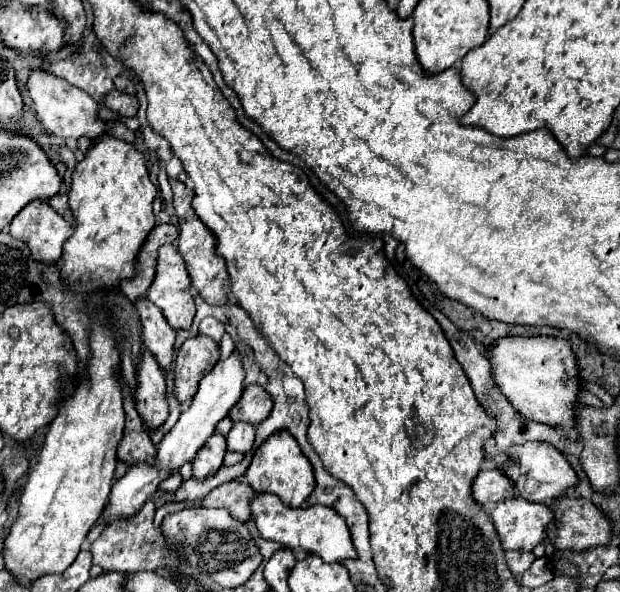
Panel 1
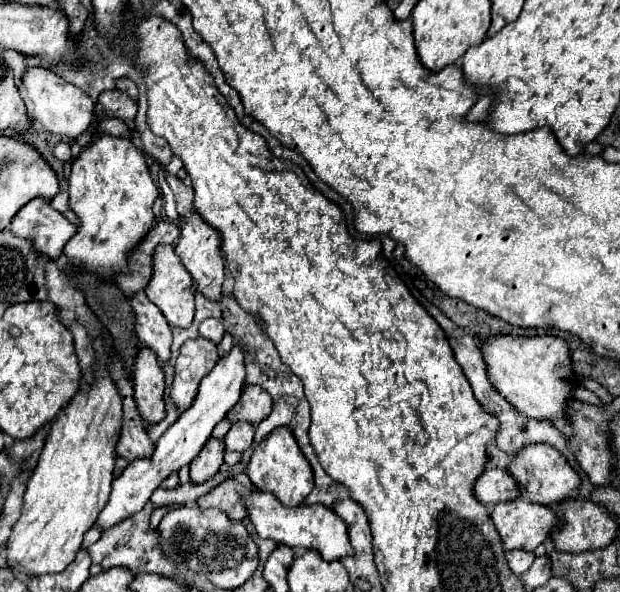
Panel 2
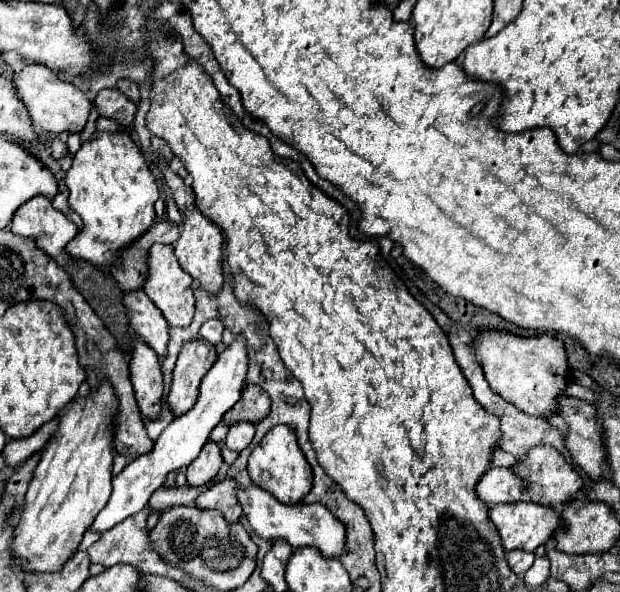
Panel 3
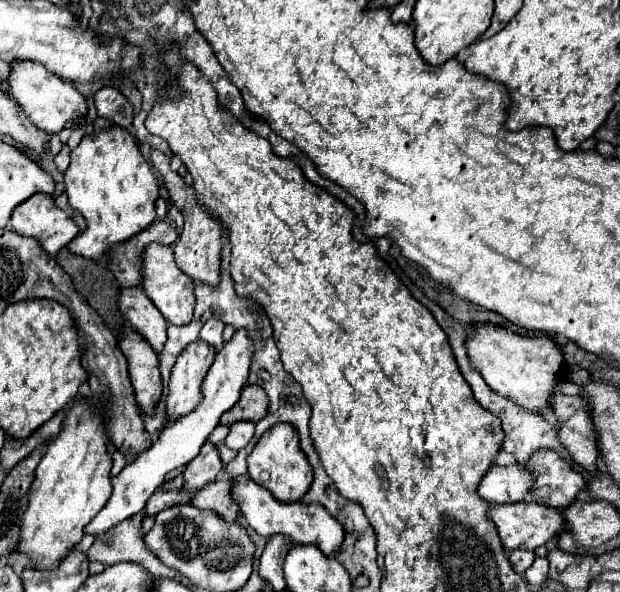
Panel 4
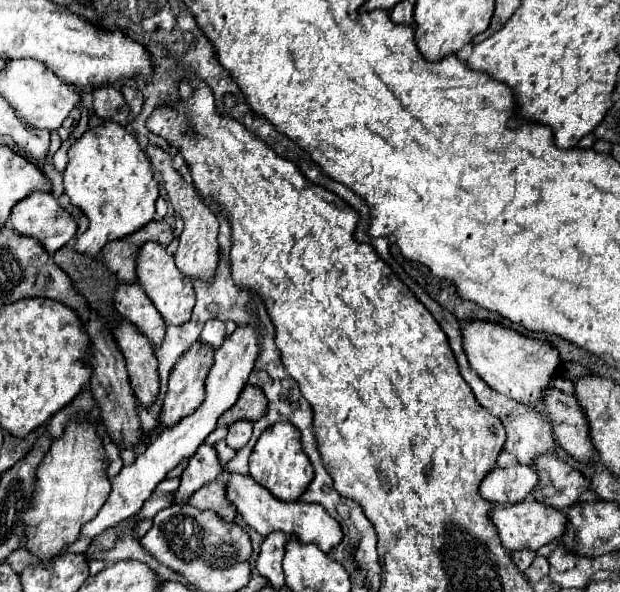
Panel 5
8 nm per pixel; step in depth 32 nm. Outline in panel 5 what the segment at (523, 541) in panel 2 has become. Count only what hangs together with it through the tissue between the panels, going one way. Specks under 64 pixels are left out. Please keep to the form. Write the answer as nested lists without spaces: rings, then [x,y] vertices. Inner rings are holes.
[[[524,500],[524,502],[512,504],[512,506],[496,506],[492,510],[490,518],[492,518],[492,522],[498,528],[502,544],[510,552],[524,550],[524,548],[538,550],[544,544],[550,544],[552,540],[558,540],[562,536],[562,532],[566,530],[566,524],[568,524],[568,516],[566,514],[562,514],[560,510],[556,510],[556,508],[548,506],[548,504],[540,504],[536,500]]]

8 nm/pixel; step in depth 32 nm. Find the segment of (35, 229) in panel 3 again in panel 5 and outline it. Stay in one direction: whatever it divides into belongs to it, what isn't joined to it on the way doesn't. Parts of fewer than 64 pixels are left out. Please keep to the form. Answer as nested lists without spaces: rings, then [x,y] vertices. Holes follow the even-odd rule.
[[[32,192],[26,198],[22,198],[16,208],[12,208],[12,228],[22,234],[22,236],[30,236],[36,238],[44,250],[48,254],[54,254],[58,248],[62,248],[64,244],[68,244],[74,234],[76,234],[76,222],[74,218],[58,204],[56,196],[52,192]]]

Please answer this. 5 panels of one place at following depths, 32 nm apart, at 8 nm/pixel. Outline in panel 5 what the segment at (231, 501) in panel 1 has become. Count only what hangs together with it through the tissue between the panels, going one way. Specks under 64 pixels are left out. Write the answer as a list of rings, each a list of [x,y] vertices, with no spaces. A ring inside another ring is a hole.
[[[214,480],[214,482],[204,484],[200,490],[196,490],[190,496],[188,504],[192,504],[194,508],[202,508],[202,510],[214,510],[226,522],[232,522],[236,516],[232,504],[228,504],[228,500],[224,496],[224,482],[222,480]]]

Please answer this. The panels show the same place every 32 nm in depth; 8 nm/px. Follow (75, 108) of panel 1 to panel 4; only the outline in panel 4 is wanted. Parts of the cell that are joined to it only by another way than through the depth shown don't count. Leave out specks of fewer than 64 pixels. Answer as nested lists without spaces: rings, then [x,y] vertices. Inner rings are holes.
[[[18,60],[10,66],[10,74],[2,80],[2,90],[10,100],[18,104],[18,108],[26,114],[26,118],[40,130],[60,132],[64,124],[78,112],[86,114],[86,98],[74,88],[74,84],[58,78],[54,72],[48,72],[44,64],[32,60]]]

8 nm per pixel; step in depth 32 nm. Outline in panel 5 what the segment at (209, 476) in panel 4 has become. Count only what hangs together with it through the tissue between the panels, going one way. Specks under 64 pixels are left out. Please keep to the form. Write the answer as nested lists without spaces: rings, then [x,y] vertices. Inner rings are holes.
[[[200,444],[200,448],[190,458],[186,470],[180,476],[180,486],[172,494],[174,496],[174,502],[172,504],[186,504],[188,498],[192,496],[192,492],[196,492],[204,484],[216,480],[216,476],[222,470],[224,468],[220,466],[220,460],[216,456],[216,450],[212,446],[208,446],[208,444]]]

